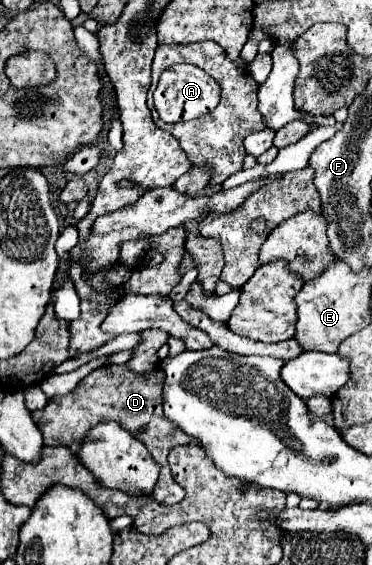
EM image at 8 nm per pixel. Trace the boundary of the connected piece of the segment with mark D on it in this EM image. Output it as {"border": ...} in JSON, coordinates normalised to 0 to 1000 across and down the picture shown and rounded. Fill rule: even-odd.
{"border":[[[280,646],[274,653],[253,653],[231,664],[194,696],[156,699],[129,710],[118,724],[86,727],[91,749],[113,759],[124,788],[183,788],[199,802],[220,784],[220,773],[253,756],[263,745],[328,745],[328,756],[349,763],[371,781],[392,788],[409,812],[430,823],[430,844],[414,858],[414,883],[441,894],[468,894],[495,883],[495,865],[468,851],[452,827],[452,802],[468,788],[522,784],[516,773],[500,773],[473,752],[446,745],[435,731],[435,674],[441,664],[414,657],[414,667],[392,667],[392,674],[371,674],[339,646]]]}

